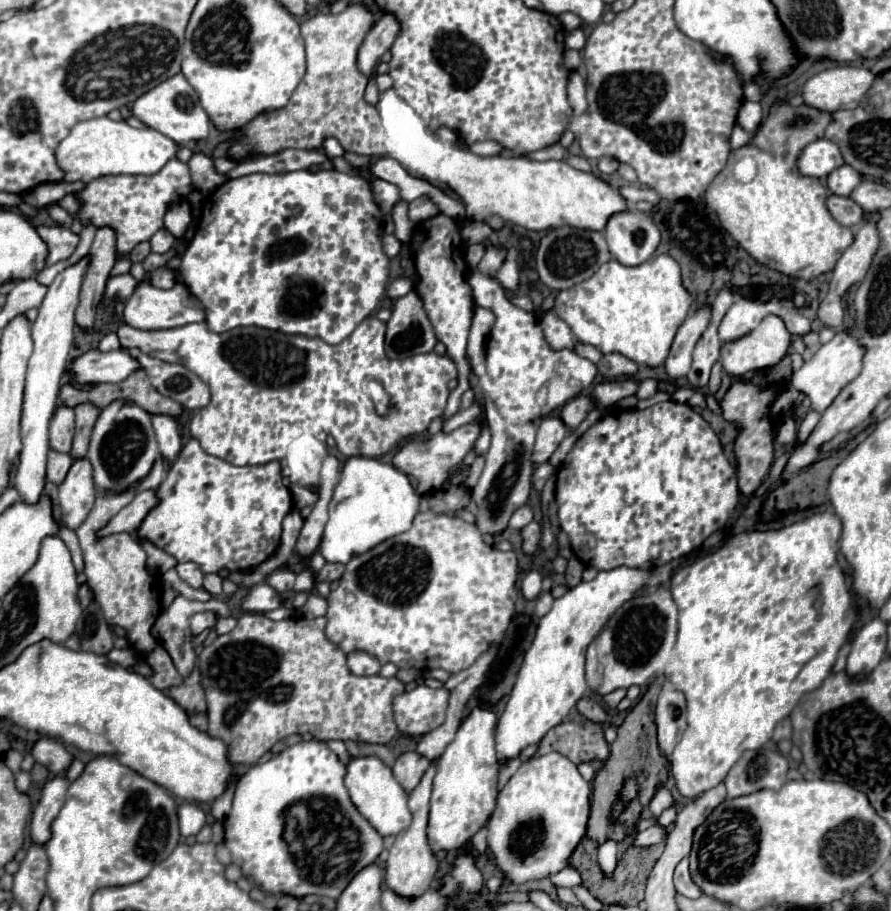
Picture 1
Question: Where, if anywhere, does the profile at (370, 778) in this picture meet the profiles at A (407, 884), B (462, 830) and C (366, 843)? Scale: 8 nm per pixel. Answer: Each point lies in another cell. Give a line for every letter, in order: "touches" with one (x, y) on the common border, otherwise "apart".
A: touches (408, 812)
B: apart
C: touches (355, 805)

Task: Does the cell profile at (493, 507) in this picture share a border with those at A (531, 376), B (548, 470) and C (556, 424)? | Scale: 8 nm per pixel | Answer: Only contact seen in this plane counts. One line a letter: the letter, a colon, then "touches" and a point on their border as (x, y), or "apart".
A: touches (504, 417)
B: touches (531, 479)
C: touches (533, 446)

